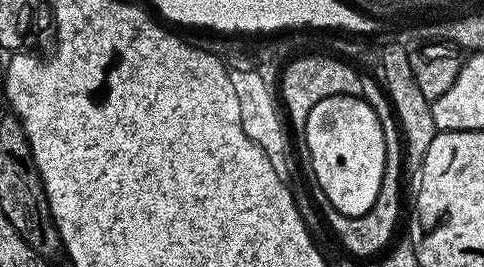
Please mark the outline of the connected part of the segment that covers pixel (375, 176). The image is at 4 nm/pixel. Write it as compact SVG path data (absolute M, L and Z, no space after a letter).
M356 95L324 96L319 105L311 109L311 117L307 117L303 138L305 147L309 150L309 159L313 162L313 175L319 185L317 187L326 195L327 201L340 213L366 215L371 205L375 205L375 197L379 197L379 189L385 176L384 133L376 106Z

